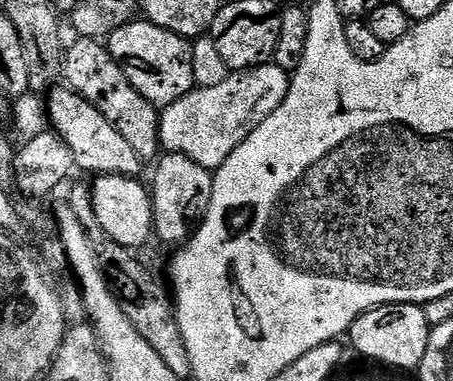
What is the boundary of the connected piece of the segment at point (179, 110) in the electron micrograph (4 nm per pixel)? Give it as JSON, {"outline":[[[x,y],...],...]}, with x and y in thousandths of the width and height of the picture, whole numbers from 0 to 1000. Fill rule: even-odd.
{"outline":[[[596,163],[578,176],[506,194],[490,223],[433,228],[411,255],[360,283],[353,307],[360,394],[417,407],[461,444],[488,438],[499,412],[508,412],[508,402],[517,402],[517,391],[525,391],[525,381],[534,381],[534,370],[543,370],[552,349],[561,349],[561,339],[570,339],[605,286],[614,286],[614,276],[623,276],[636,252],[638,215],[638,189]]]}

